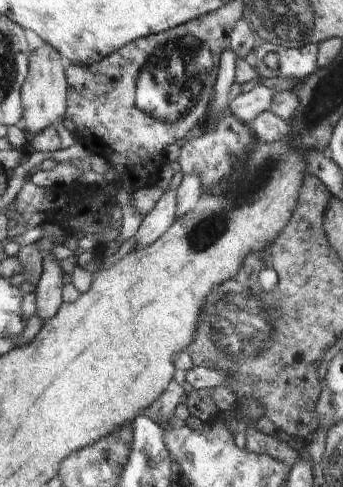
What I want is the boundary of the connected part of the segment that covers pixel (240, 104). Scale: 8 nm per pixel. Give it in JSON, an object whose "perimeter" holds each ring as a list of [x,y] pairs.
{"perimeter":[[[256,83],[253,90],[242,92],[236,98],[230,99],[228,107],[235,118],[248,124],[261,112],[270,112],[273,96],[275,96],[273,89]]]}

